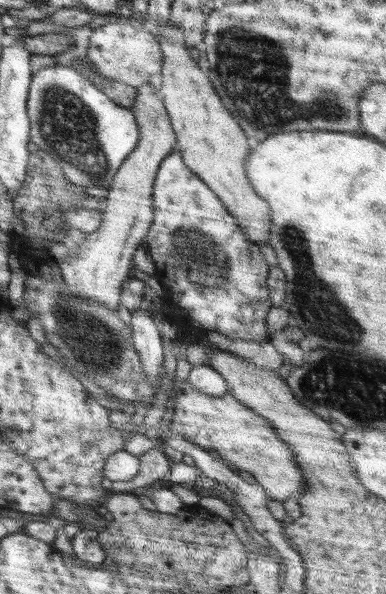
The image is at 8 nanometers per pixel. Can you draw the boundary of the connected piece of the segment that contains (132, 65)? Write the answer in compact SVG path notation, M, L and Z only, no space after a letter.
M118 18L115 22L91 30L87 52L89 56L86 58L94 64L96 72L103 76L139 88L148 84L153 74L160 72L164 56L156 36L139 26L133 26L135 22L135 18Z

